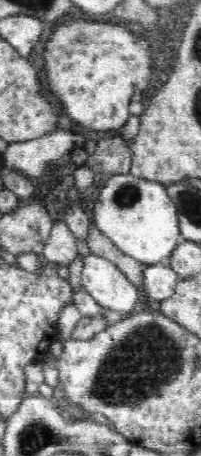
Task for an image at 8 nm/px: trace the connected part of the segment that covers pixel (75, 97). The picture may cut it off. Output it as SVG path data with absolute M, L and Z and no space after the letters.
M66 21L52 32L46 45L46 85L68 117L96 131L116 130L128 119L132 95L144 94L150 81L152 43L144 35L132 35L122 25Z

